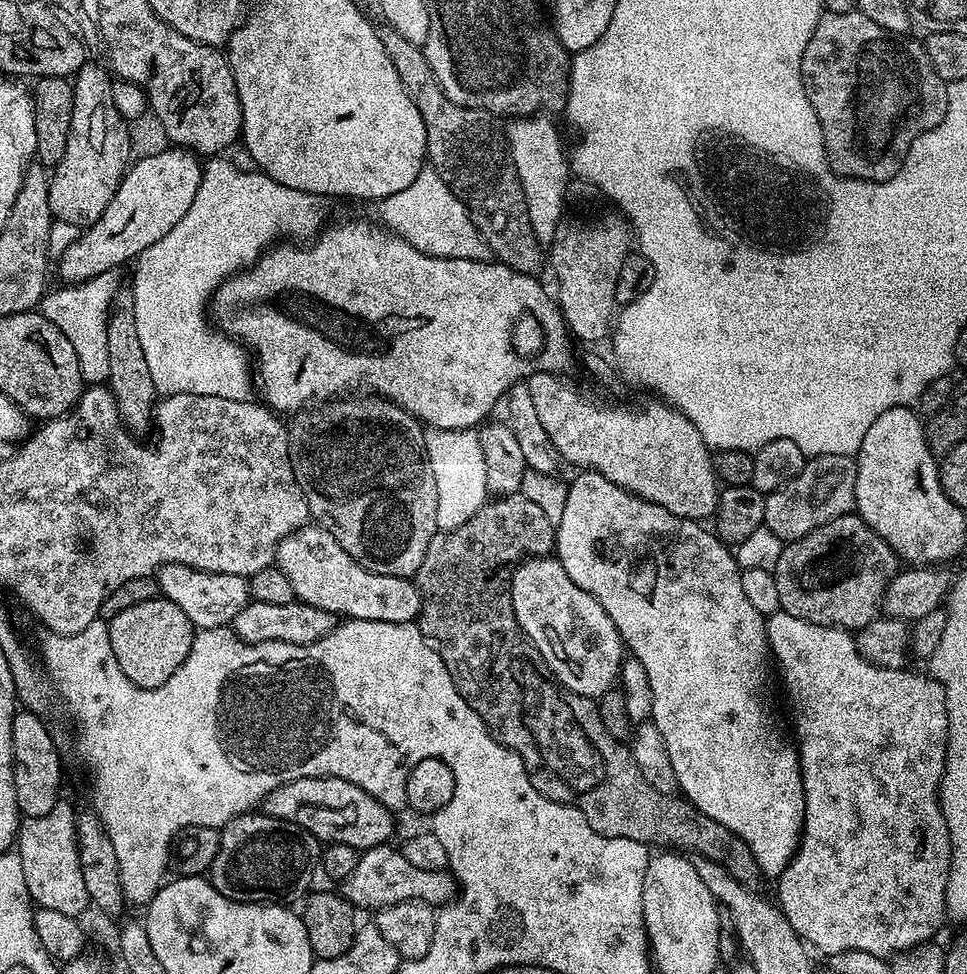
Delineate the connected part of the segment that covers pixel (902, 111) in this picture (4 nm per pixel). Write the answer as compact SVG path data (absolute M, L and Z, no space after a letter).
M851 10L852 12L832 12L829 14L821 15L820 21L816 24L814 34L810 38L810 42L806 42L804 53L802 54L802 62L800 63L800 77L804 83L806 90L806 98L810 98L810 106L814 106L814 114L818 114L818 122L822 126L822 138L824 139L824 152L828 156L828 163L832 165L833 172L837 176L849 176L852 180L888 180L894 174L898 174L898 170L902 166L902 162L906 158L906 154L910 150L910 146L914 142L914 138L921 136L926 130L930 130L934 126L938 126L942 122L942 118L948 109L948 84L942 78L938 78L938 74L934 74L934 66L930 66L928 55L924 52L923 43L916 42L911 44L910 41L904 40L908 38L901 38L899 35L887 32L882 26L878 26L878 22L874 22L870 18L866 18L858 10Z

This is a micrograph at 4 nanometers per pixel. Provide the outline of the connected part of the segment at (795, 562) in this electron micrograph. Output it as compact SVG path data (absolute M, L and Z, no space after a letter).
M849 514L826 522L802 538L787 541L774 575L783 611L806 622L858 630L876 619L886 586L897 571L896 551L860 515Z

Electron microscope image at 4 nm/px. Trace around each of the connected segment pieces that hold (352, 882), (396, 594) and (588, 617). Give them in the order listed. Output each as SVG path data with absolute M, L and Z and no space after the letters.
M386 843L361 851L358 866L354 866L354 870L350 870L348 877L342 881L342 895L353 908L379 910L407 900L417 900L419 904L443 906L455 897L458 885L451 871L443 868L422 870L406 862L403 851L399 847L392 847L391 843Z
M315 522L282 538L276 548L274 564L286 578L290 578L290 586L294 586L299 603L321 608L337 617L403 624L419 617L420 590L411 579L369 570L360 560L350 558L348 548L339 544L334 534Z
M547 555L520 561L512 569L510 587L514 614L520 628L528 635L528 641L540 651L553 677L563 688L574 690L574 694L600 698L611 684L613 687L617 683L622 663L622 641L618 630L614 622L610 622L610 614L606 614L606 610L602 610L600 603L586 594L586 590L576 586L574 578L566 574L559 560Z

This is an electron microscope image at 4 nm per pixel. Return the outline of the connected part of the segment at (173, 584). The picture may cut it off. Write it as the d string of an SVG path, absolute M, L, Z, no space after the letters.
M166 564L158 573L158 583L163 599L182 606L186 618L190 618L193 629L223 628L231 625L232 619L249 604L248 582L245 577L234 574L203 572L181 564Z

